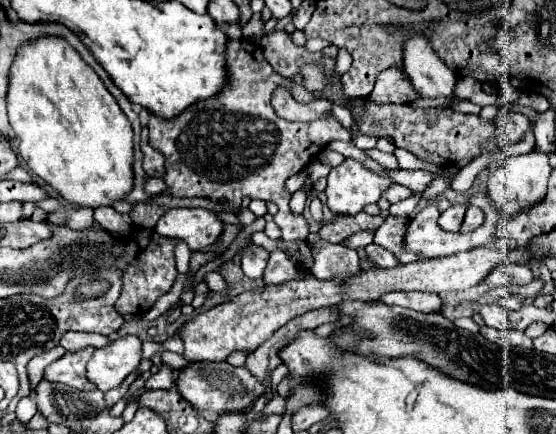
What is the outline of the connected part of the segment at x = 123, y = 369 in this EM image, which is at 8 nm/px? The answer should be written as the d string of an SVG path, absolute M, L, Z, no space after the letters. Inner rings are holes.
M124 335L94 351L88 361L88 379L106 393L120 385L126 375L138 369L142 361L142 341L136 335Z

